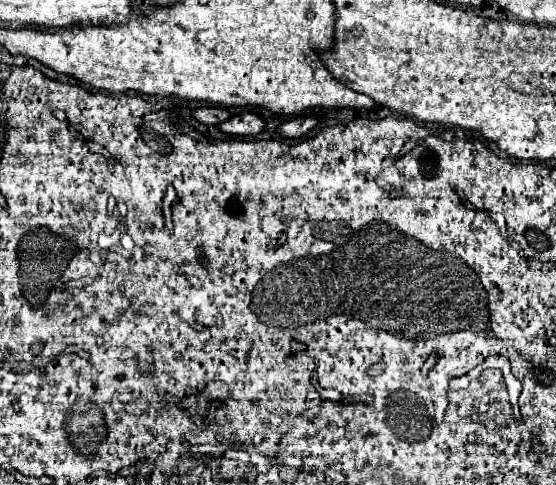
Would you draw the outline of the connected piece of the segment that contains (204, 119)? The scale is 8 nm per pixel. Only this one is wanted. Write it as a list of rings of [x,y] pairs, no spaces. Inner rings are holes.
[[[200,107],[192,113],[200,123],[206,123],[206,125],[218,125],[226,119],[232,117],[232,113],[228,109],[222,109],[222,107]]]

